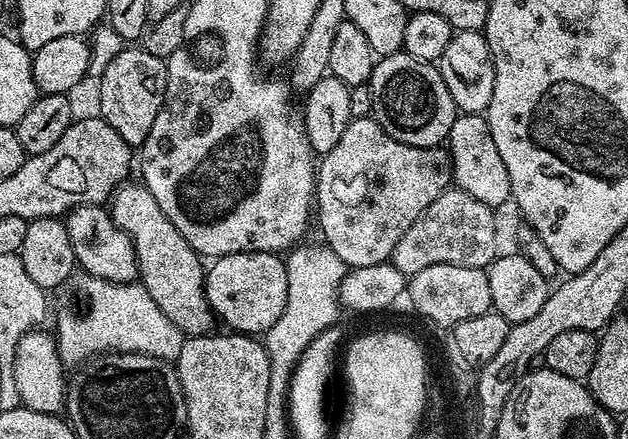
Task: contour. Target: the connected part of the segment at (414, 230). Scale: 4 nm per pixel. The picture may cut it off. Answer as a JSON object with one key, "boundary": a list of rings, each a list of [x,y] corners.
{"boundary":[[[452,185],[434,197],[434,201],[430,201],[430,209],[410,225],[395,246],[390,261],[400,272],[411,277],[436,264],[487,268],[497,253],[493,208],[478,201],[478,197],[470,197],[470,193],[461,187]]]}

